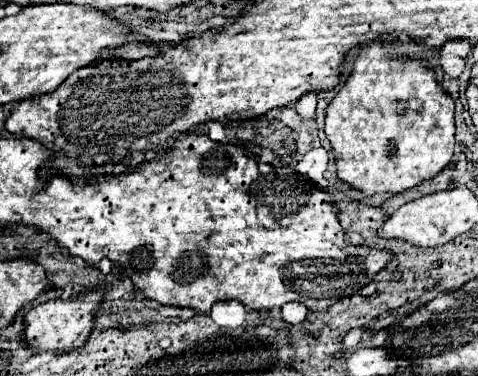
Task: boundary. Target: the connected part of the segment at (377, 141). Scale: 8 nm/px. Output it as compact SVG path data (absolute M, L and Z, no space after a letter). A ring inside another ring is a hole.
M370 42L368 46L360 46L354 62L352 62L352 72L346 80L346 84L340 88L340 92L332 98L332 102L326 108L326 126L324 132L332 144L334 150L334 158L336 158L336 168L338 168L338 178L348 182L350 186L362 190L366 196L378 194L378 192L402 192L408 188L418 186L422 180L428 180L432 176L436 176L450 160L454 154L454 100L450 98L448 92L444 92L444 88L440 86L440 82L436 80L434 70L428 66L428 60L418 60L418 58L398 58L396 56L396 46L392 42Z

